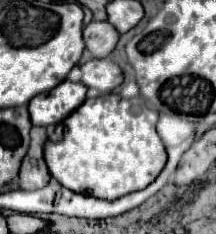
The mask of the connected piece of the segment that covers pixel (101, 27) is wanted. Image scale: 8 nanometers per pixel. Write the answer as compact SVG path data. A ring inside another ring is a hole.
M89 22L83 28L83 40L85 48L95 56L95 58L105 58L113 52L119 32L109 24L109 22Z

